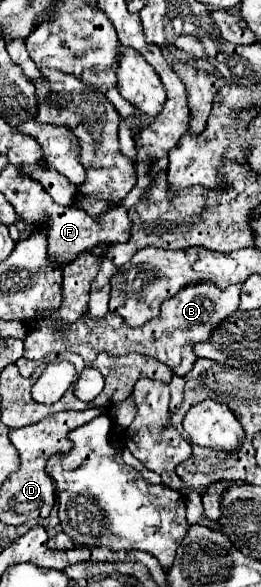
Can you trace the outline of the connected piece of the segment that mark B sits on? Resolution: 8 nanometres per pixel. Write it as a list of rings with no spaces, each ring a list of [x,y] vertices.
[[[196,281],[186,285],[180,293],[176,293],[176,297],[164,301],[160,317],[136,329],[128,327],[124,319],[120,319],[120,315],[116,313],[106,313],[104,317],[98,319],[92,319],[88,313],[84,313],[76,323],[70,325],[68,323],[58,325],[56,321],[42,321],[24,339],[24,357],[42,359],[48,353],[74,351],[80,353],[82,359],[86,361],[86,367],[90,367],[98,353],[124,355],[134,349],[136,353],[156,357],[158,361],[166,363],[174,371],[174,375],[186,375],[196,361],[192,343],[208,341],[212,329],[220,321],[224,321],[224,317],[234,313],[238,309],[238,303],[240,303],[240,283],[226,289],[218,289],[212,281]]]

